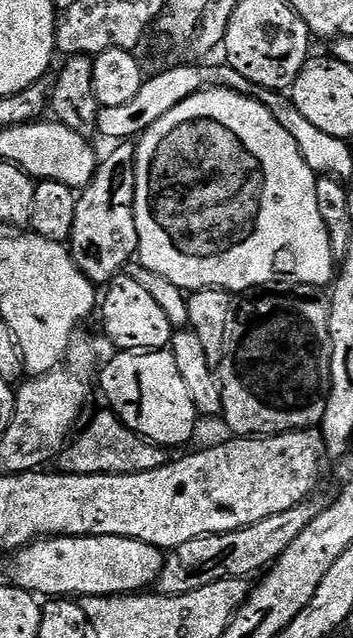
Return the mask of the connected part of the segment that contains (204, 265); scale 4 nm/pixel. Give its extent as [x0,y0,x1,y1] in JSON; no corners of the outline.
[134,89,336,295]

